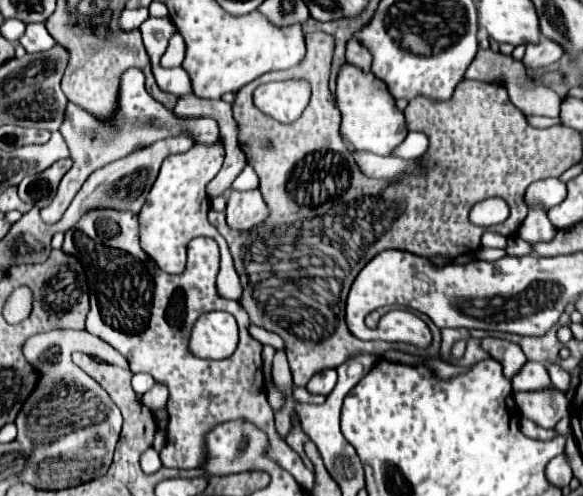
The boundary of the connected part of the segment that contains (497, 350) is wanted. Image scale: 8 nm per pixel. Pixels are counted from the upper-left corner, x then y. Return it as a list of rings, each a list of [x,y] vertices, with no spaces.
[[[484,338],[482,348],[504,366],[504,376],[506,378],[512,378],[522,368],[522,364],[526,362],[526,356],[524,356],[522,348],[514,342],[508,342],[508,340]]]

